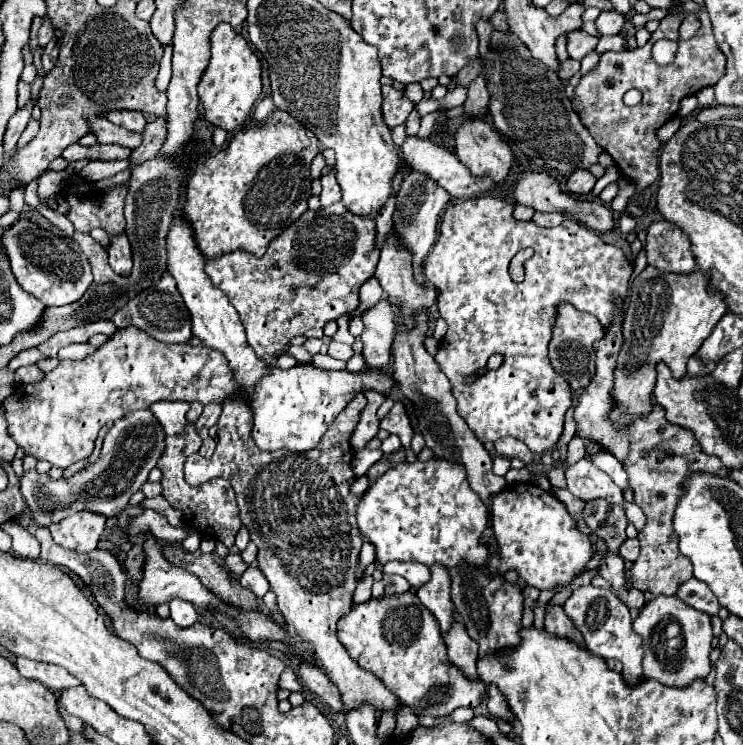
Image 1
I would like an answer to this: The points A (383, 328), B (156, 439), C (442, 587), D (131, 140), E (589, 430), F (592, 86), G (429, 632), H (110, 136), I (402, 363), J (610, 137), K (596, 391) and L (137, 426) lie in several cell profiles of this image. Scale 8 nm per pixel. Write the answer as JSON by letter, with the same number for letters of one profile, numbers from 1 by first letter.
{"A":1,"B":2,"C":3,"D":4,"E":5,"F":6,"G":7,"H":4,"I":8,"J":6,"K":5,"L":2}

